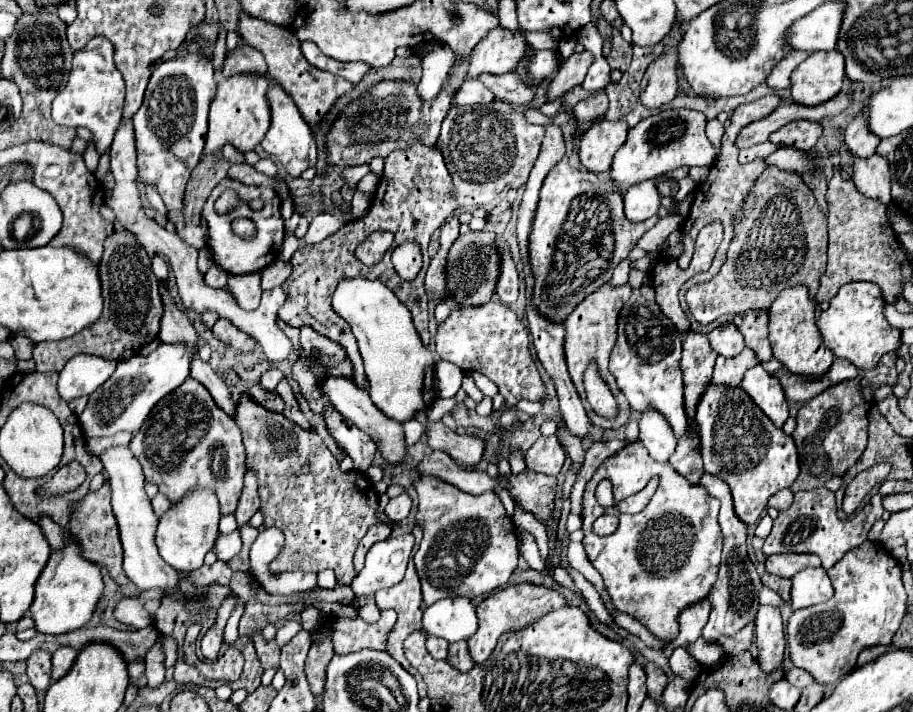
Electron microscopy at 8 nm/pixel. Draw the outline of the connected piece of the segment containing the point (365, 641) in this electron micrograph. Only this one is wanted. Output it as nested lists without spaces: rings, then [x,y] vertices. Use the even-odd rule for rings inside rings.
[[[382,612],[376,624],[366,624],[362,618],[336,618],[334,620],[334,650],[338,654],[350,654],[362,650],[364,646],[374,650],[384,650],[384,636],[388,628],[396,622],[396,612]]]

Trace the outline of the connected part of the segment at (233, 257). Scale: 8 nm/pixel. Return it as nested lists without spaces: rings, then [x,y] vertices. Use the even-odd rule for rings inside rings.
[[[224,178],[214,190],[212,194],[208,196],[204,208],[202,208],[202,218],[206,220],[208,224],[207,232],[207,246],[212,250],[212,256],[214,256],[214,262],[224,268],[226,272],[230,274],[250,274],[250,272],[258,272],[266,266],[270,266],[272,262],[276,262],[276,258],[280,256],[280,248],[282,248],[282,238],[284,238],[284,220],[282,220],[282,214],[280,214],[280,198],[276,194],[276,206],[272,200],[264,200],[264,208],[262,210],[252,210],[250,208],[250,200],[256,200],[256,198],[262,198],[264,200],[264,188],[262,186],[246,186],[238,180],[232,180],[232,178]],[[226,188],[232,188],[240,194],[240,206],[234,208],[230,214],[216,214],[214,212],[214,202],[216,198],[226,190]],[[240,216],[246,216],[250,220],[256,222],[256,236],[254,238],[238,238],[232,228],[230,228],[230,222],[234,218],[240,218]]]

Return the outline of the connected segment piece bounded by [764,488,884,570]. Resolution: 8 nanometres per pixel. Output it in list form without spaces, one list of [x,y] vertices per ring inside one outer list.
[[[814,488],[808,492],[796,492],[794,504],[788,510],[782,510],[774,520],[774,528],[764,542],[764,554],[780,554],[780,552],[810,552],[822,560],[822,566],[828,570],[834,566],[848,550],[860,546],[876,520],[882,518],[882,496],[876,494],[870,502],[858,510],[854,516],[840,520],[836,512],[836,496],[828,488]]]

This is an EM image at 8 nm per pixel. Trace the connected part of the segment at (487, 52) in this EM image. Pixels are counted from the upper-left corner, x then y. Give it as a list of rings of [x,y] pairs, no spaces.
[[[498,26],[490,30],[472,50],[468,76],[476,78],[482,72],[490,74],[504,74],[512,72],[512,68],[518,64],[518,60],[524,56],[526,38],[522,32],[512,32],[504,26]]]

